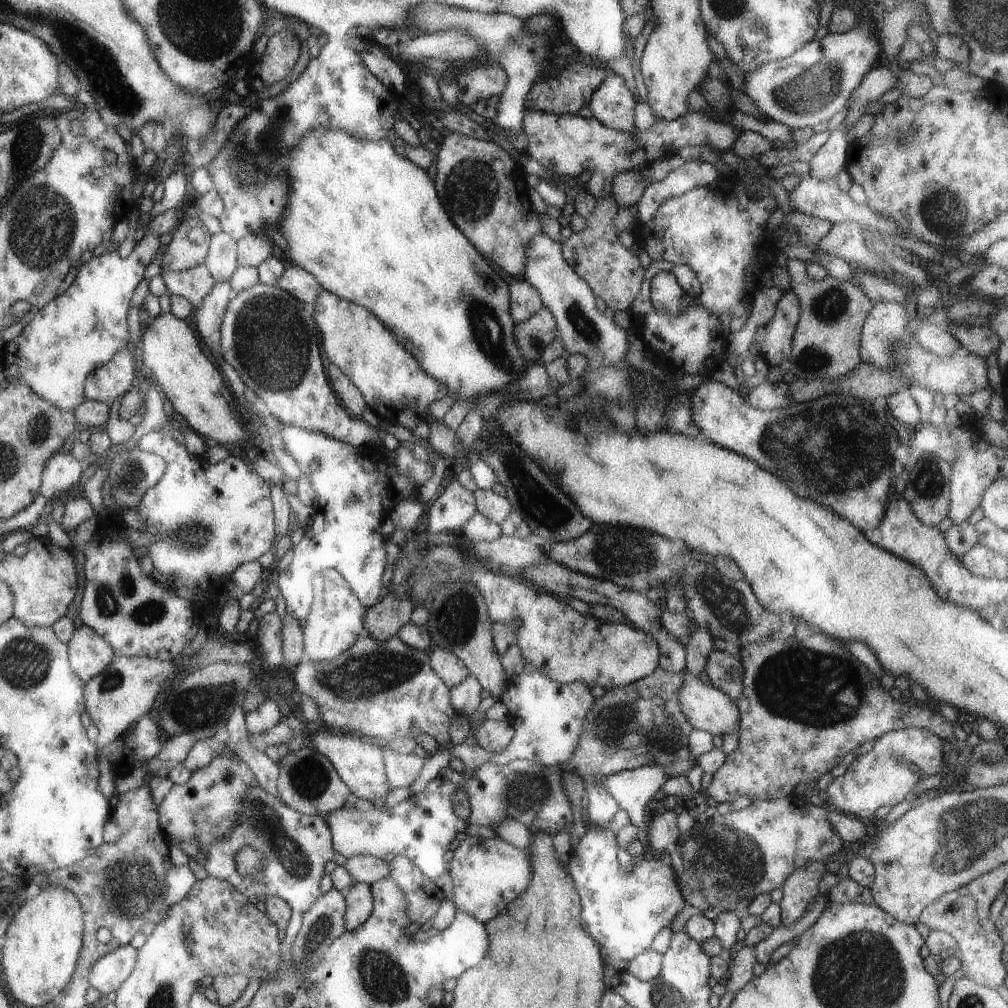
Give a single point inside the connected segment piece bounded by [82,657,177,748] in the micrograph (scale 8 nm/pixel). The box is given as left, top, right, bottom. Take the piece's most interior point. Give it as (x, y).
(114, 699)

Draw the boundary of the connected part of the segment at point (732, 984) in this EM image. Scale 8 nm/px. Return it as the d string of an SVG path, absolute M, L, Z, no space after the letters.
M739 945L731 957L727 959L727 972L721 982L727 986L729 992L736 993L753 978L753 964L756 958L752 949L754 945Z

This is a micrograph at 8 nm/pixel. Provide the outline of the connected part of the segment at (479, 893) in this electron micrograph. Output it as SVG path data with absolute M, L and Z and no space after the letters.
M467 835L458 842L446 870L453 884L451 901L473 918L487 922L509 906L529 884L529 856L525 850L513 848L497 838L477 838Z

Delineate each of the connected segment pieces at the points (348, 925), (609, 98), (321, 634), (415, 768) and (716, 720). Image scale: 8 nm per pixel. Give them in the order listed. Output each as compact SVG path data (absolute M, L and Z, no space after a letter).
M365 883L351 884L344 895L345 908L342 916L344 930L353 930L363 924L371 912L372 894Z
M607 74L605 80L591 94L591 117L603 126L616 131L629 131L633 126L633 107L637 97L628 92L621 76Z
M323 569L317 574L314 574L310 580L312 603L310 604L310 611L304 618L305 623L302 628L302 655L301 663L319 662L329 660L343 650L349 648L359 633L359 623L362 614L366 612L366 608L356 599L347 581L341 576L339 571L333 569Z
M382 747L383 772L386 783L390 789L397 787L409 787L417 778L419 770L423 766L424 759L417 757L415 753L401 755Z
M684 671L684 679L676 691L681 712L693 729L722 736L738 730L740 712L724 692L713 685L702 684L697 676Z

